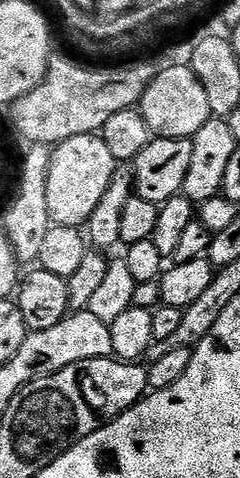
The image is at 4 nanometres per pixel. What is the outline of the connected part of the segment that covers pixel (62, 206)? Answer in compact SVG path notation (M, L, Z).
M102 135L78 136L54 145L47 179L52 221L70 228L86 225L93 210L97 210L97 202L101 202L105 190L109 190L109 182L113 182L116 171L113 150L105 146Z

